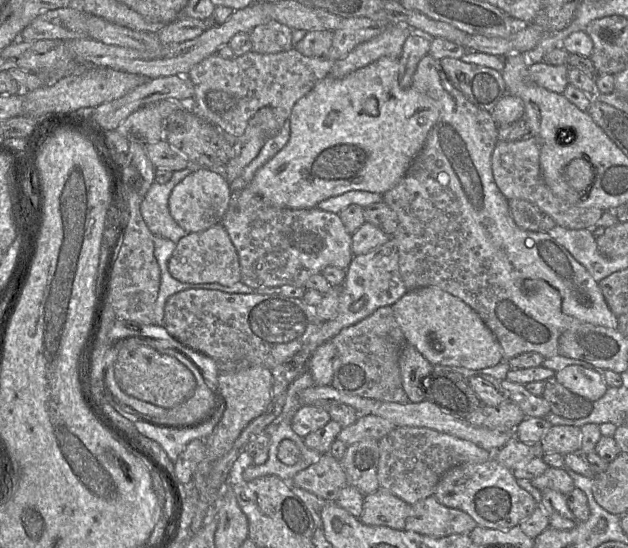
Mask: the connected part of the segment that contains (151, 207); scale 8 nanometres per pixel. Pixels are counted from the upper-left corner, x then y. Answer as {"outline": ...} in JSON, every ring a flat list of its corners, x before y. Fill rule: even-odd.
{"outline":[[192,165,183,170,173,171,168,182,158,183,154,181,144,196,140,204,140,212,154,236,167,238,177,243,188,234,171,216,168,201,174,186,192,171]]}

